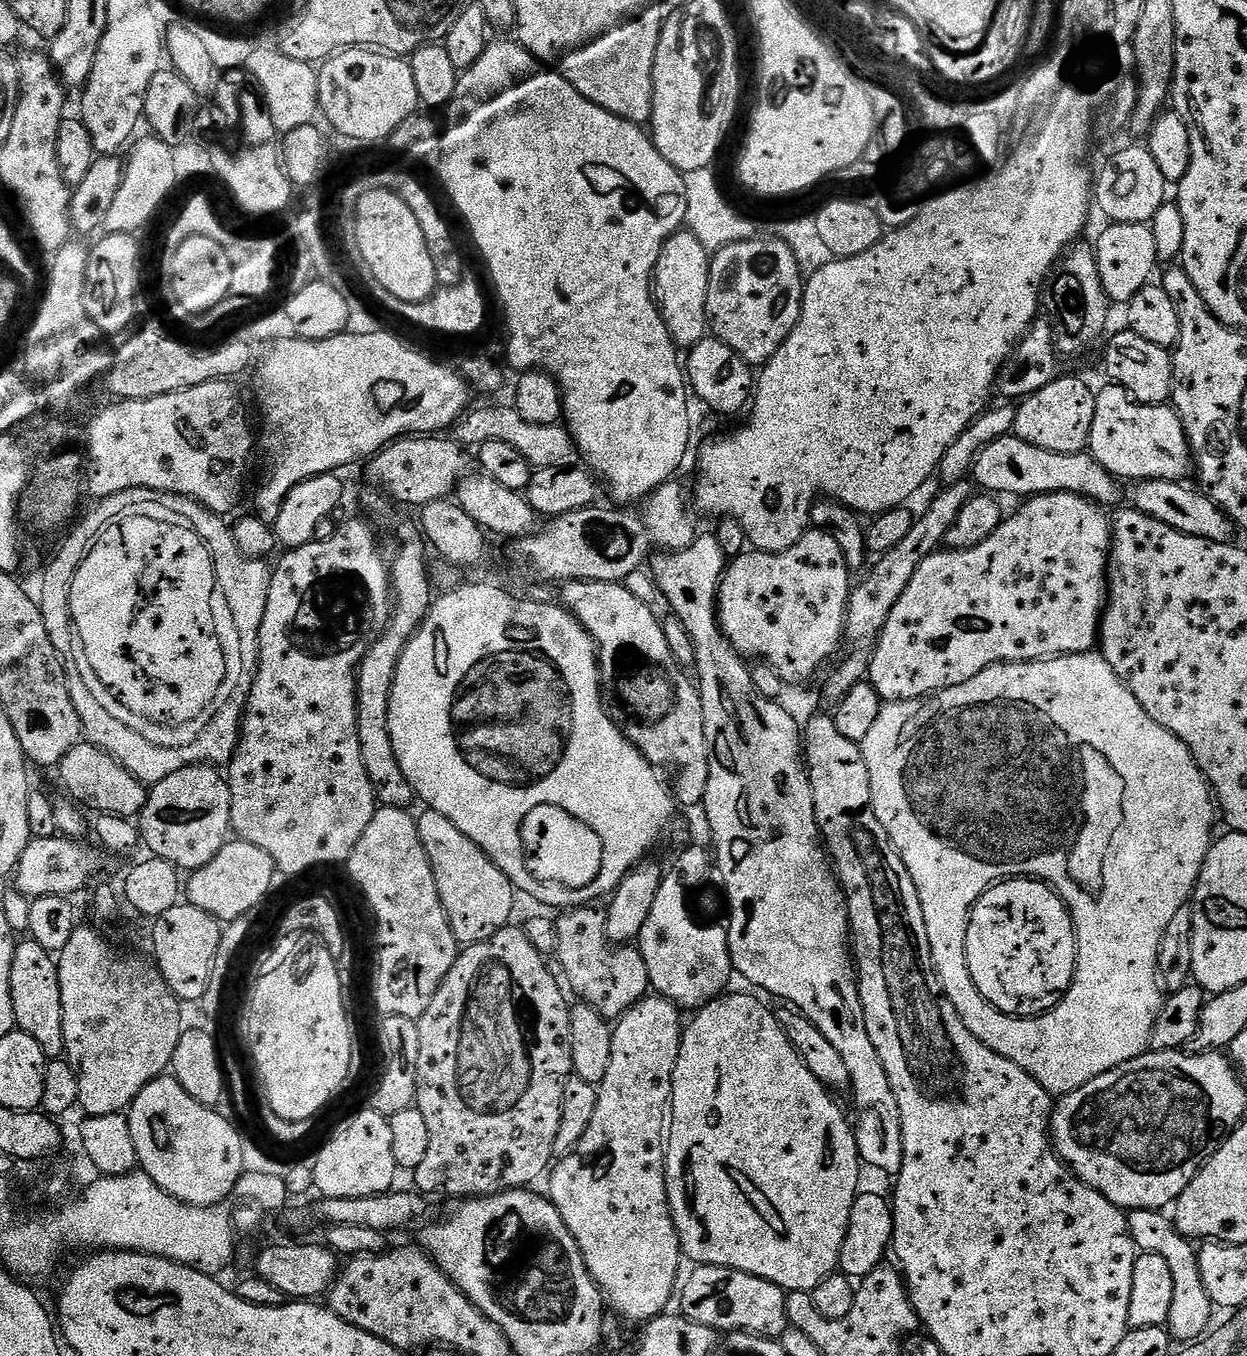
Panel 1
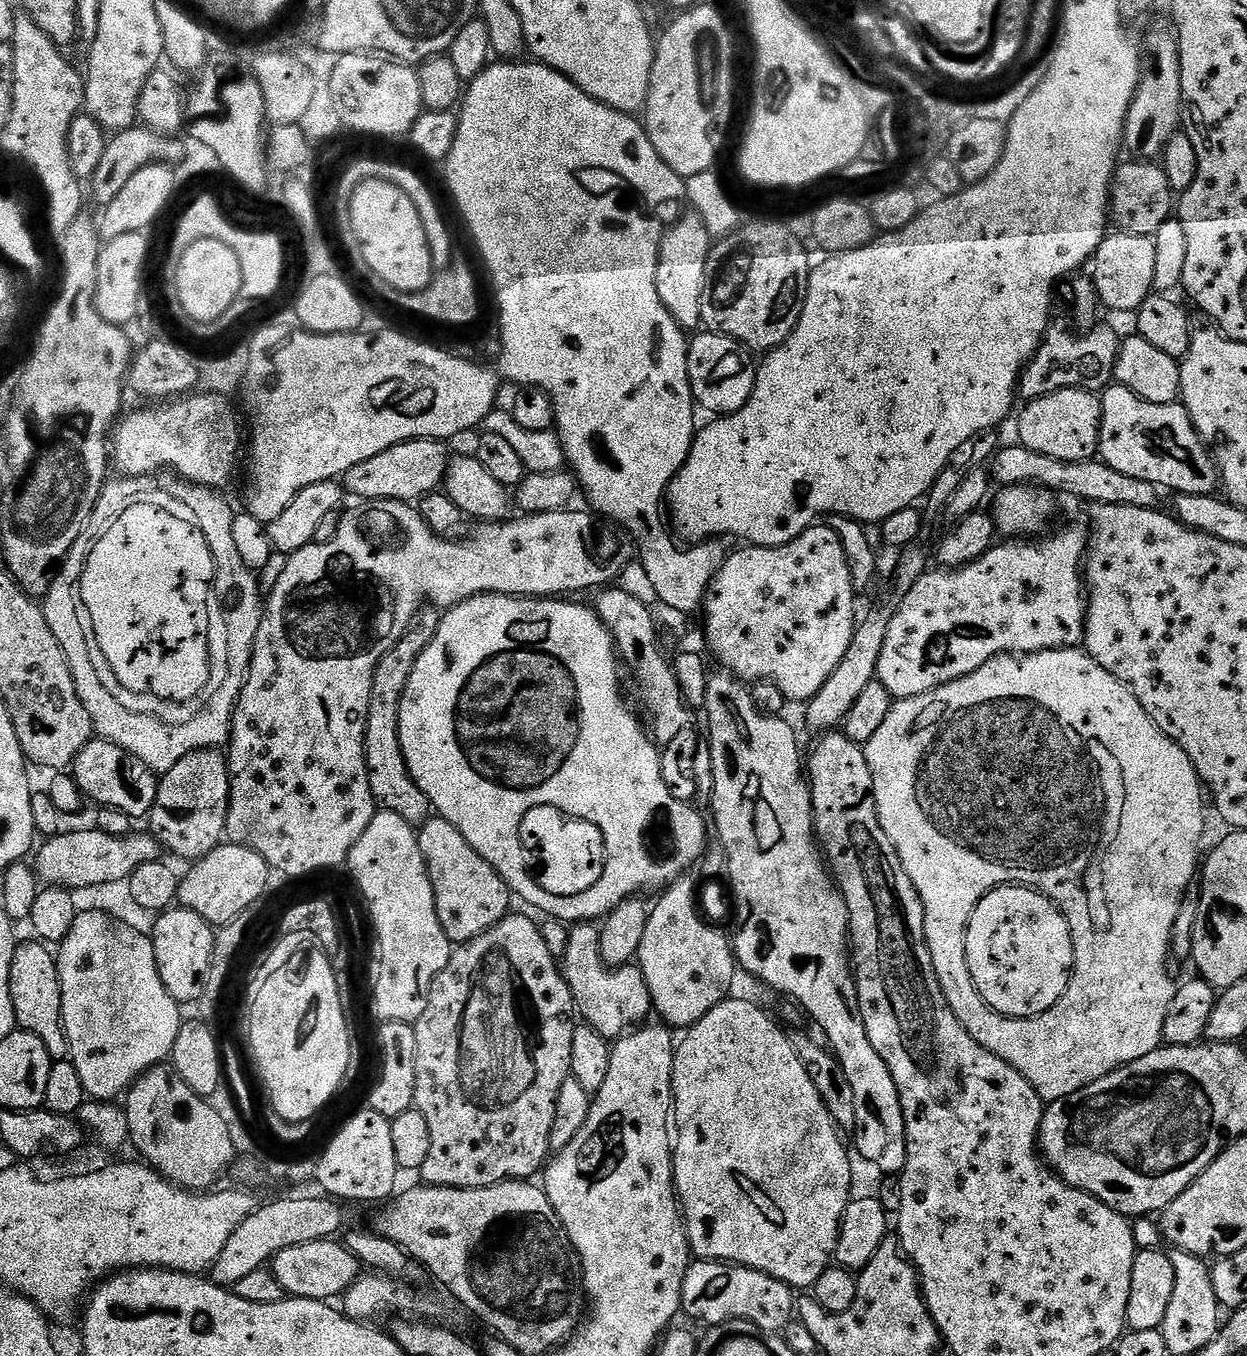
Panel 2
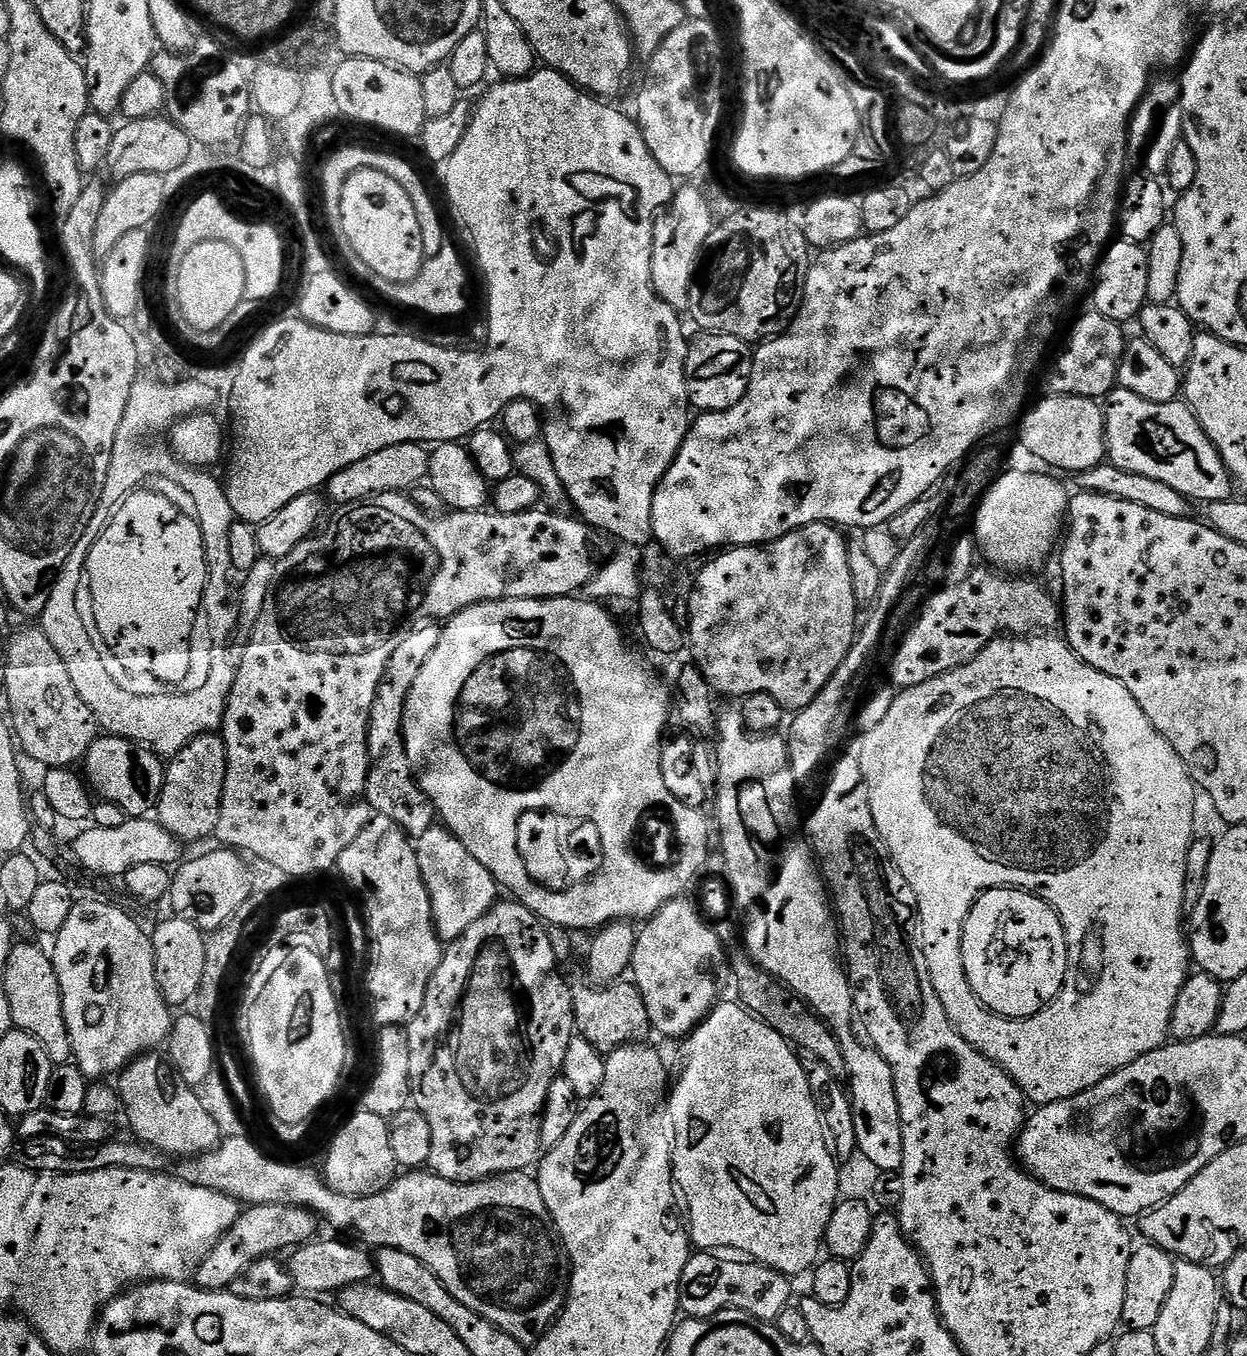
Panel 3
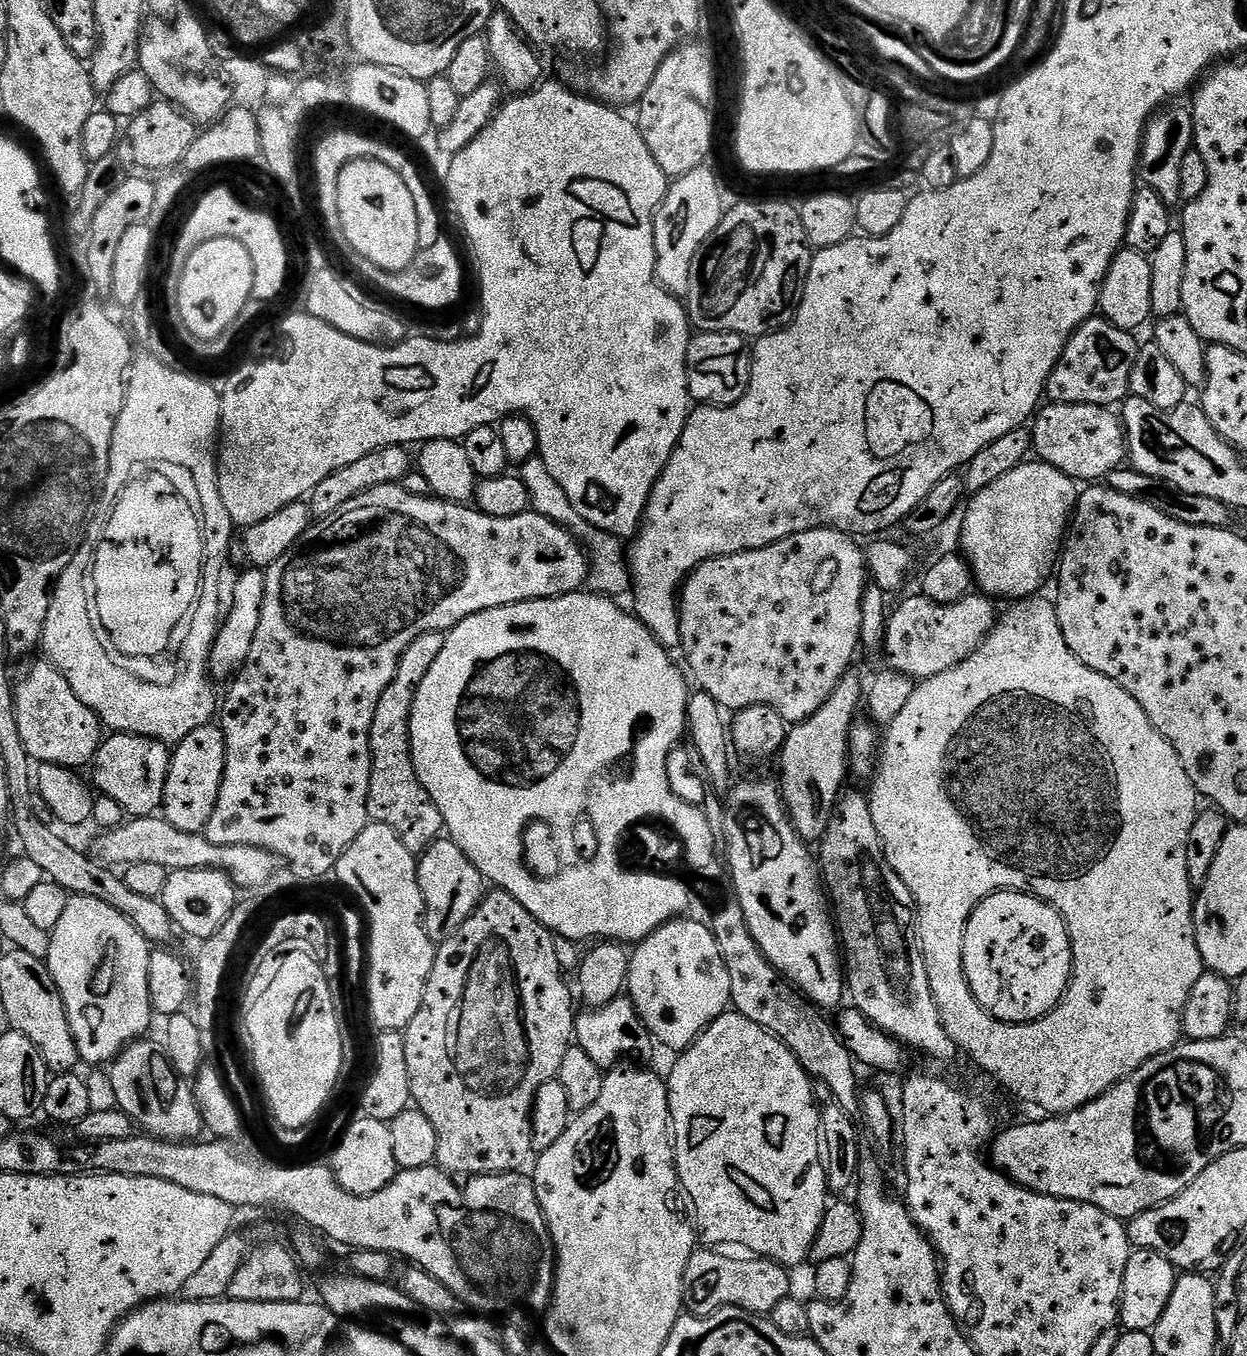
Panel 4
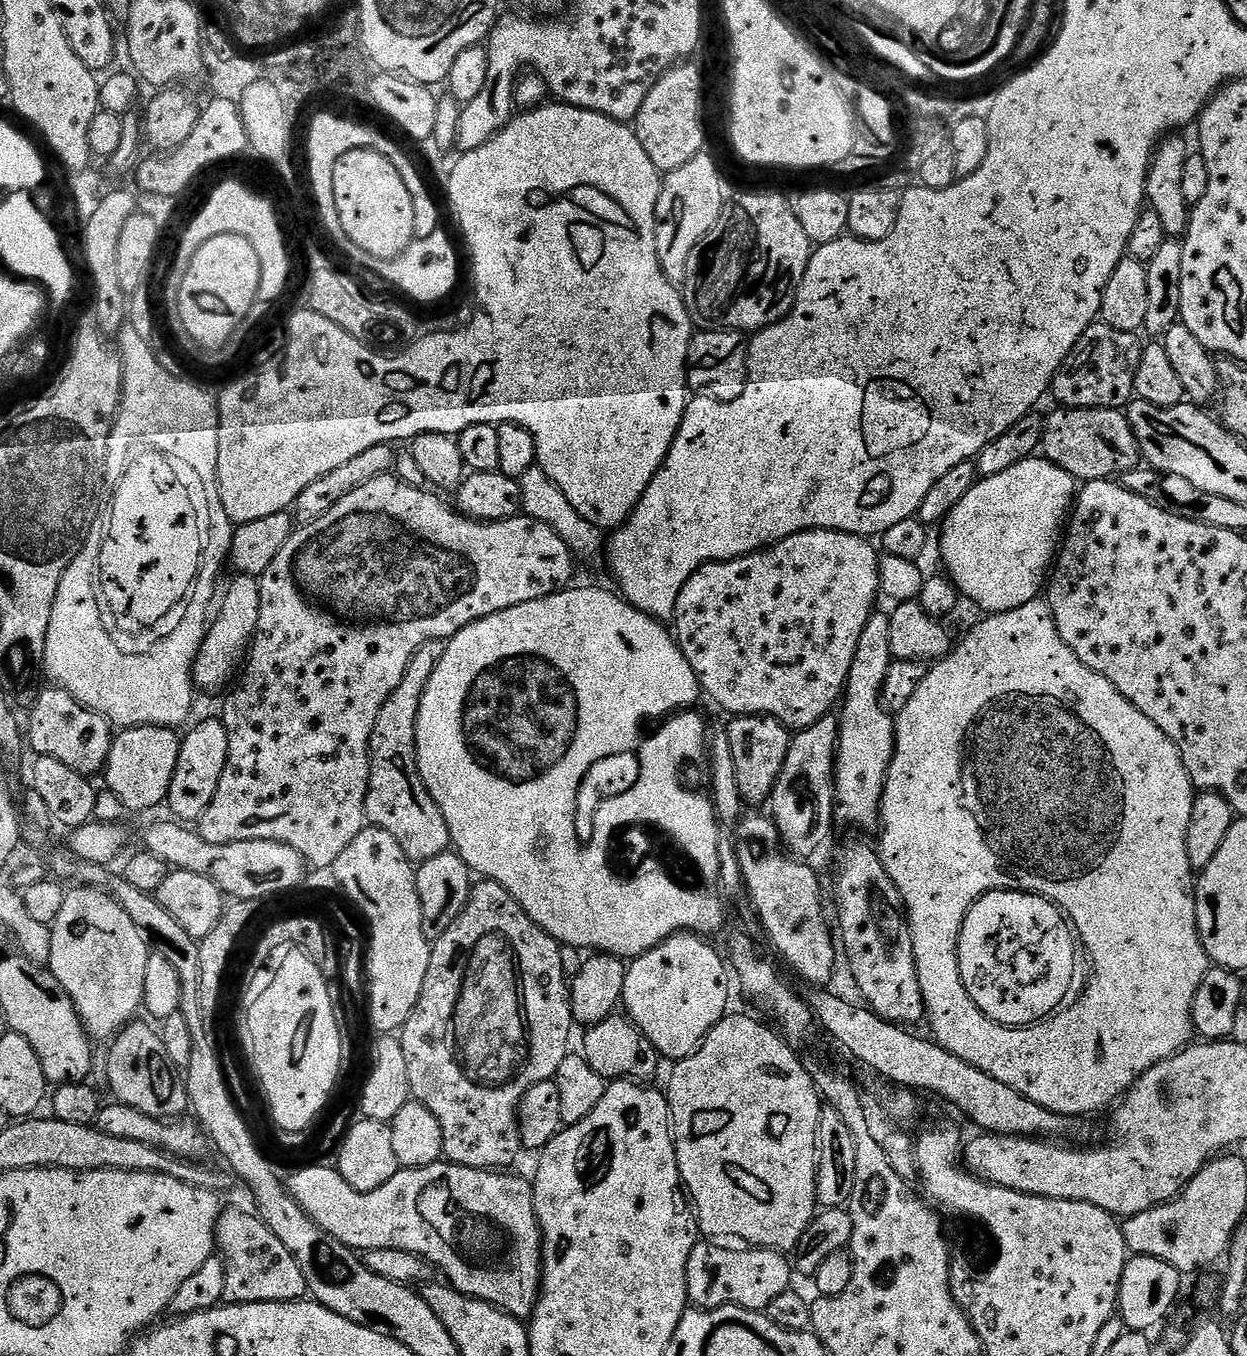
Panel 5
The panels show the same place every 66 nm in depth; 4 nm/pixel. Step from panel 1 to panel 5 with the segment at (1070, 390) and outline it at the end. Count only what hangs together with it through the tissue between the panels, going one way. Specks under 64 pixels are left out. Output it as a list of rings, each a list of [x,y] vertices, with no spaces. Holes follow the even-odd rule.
[[[1061,407],[1060,412],[1052,412],[1048,416],[1048,421],[1045,419],[1042,424],[1042,452],[1043,455],[1058,466],[1062,466],[1062,470],[1066,470],[1078,482],[1087,482],[1090,480],[1107,480],[1109,478],[1123,477],[1124,473],[1131,472],[1134,468],[1141,467],[1142,457],[1140,455],[1140,447],[1136,441],[1134,430],[1130,426],[1127,415],[1123,411],[1114,408],[1065,408]]]

